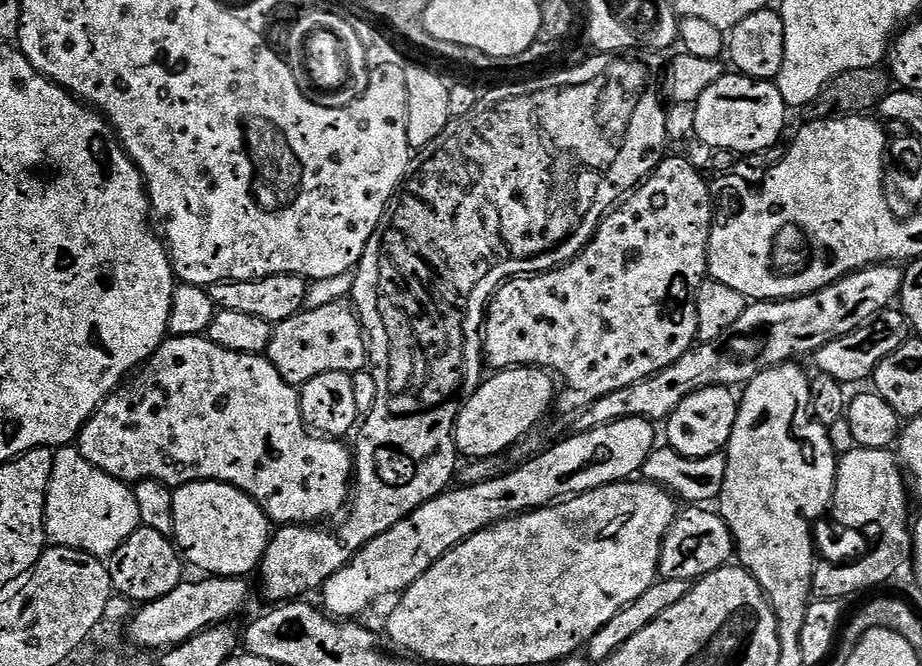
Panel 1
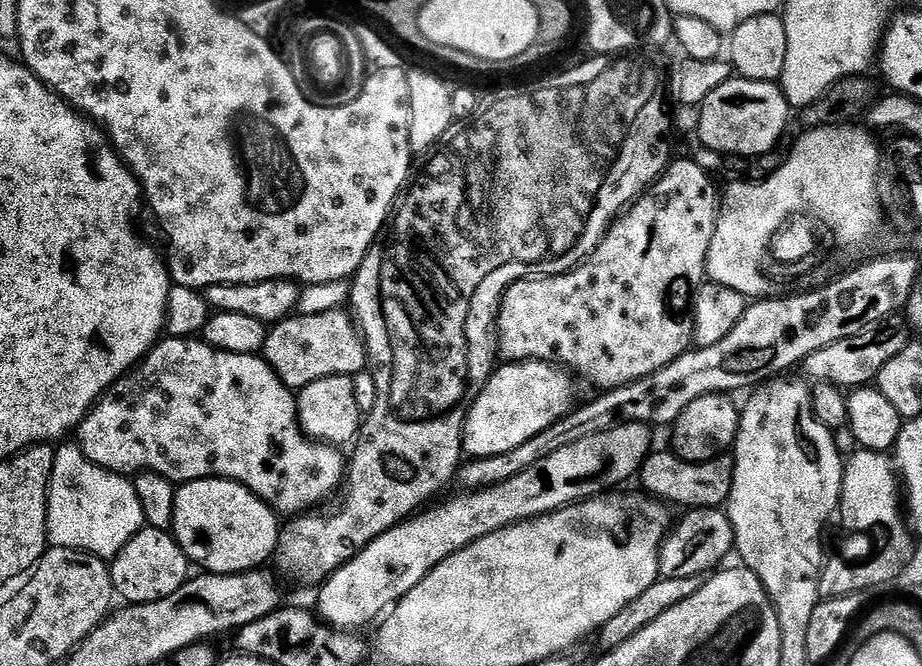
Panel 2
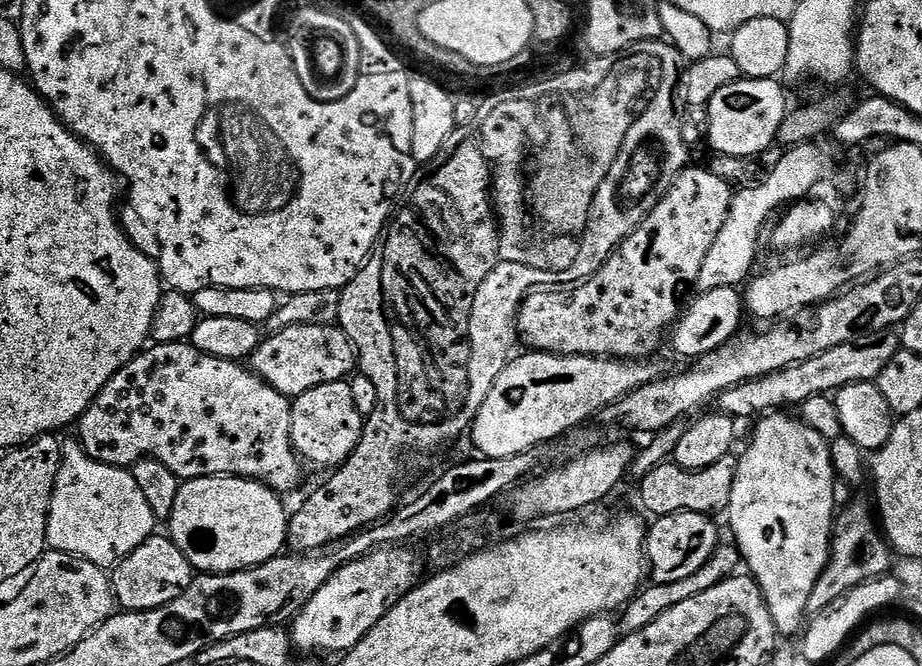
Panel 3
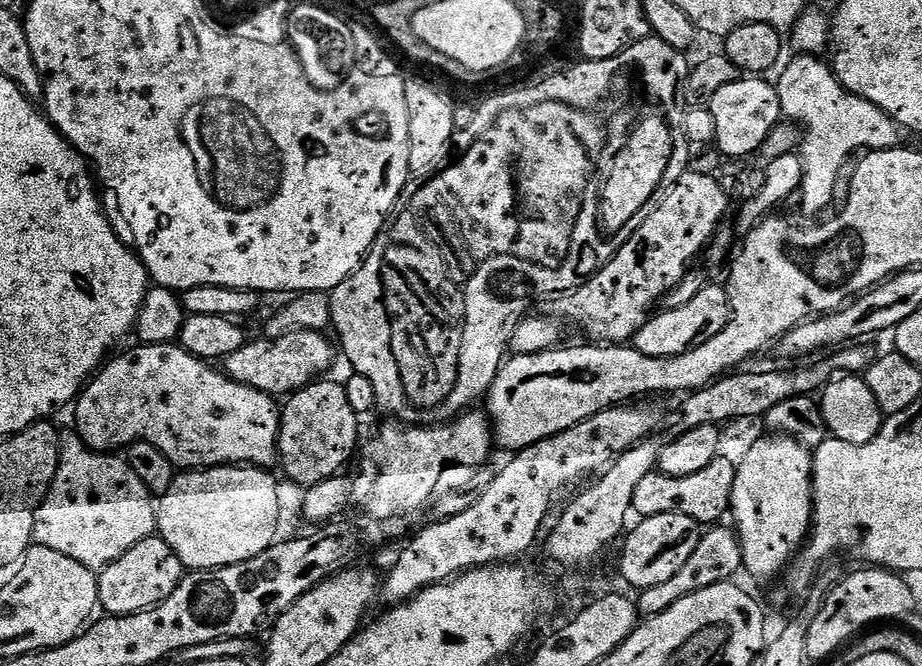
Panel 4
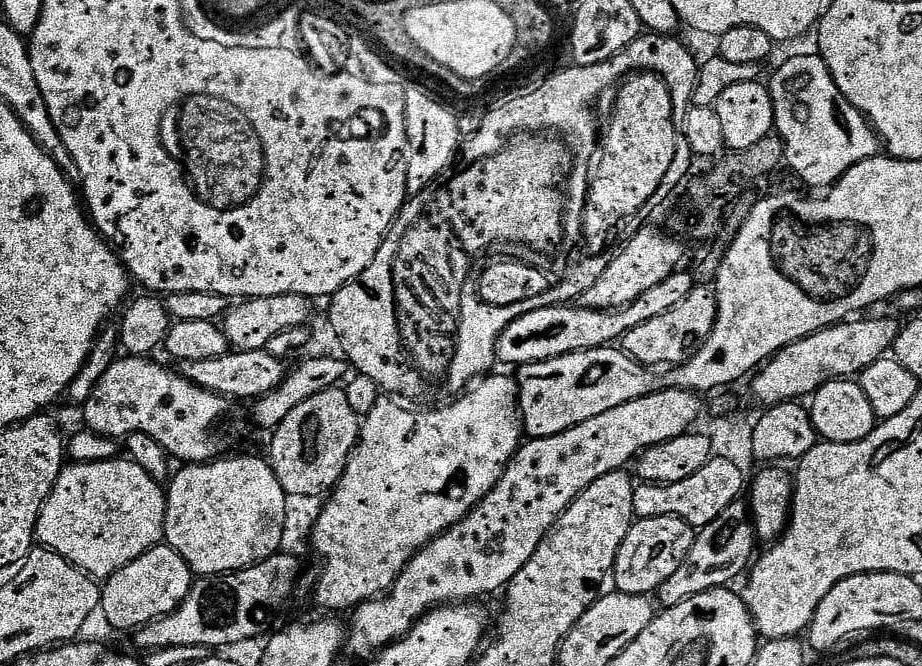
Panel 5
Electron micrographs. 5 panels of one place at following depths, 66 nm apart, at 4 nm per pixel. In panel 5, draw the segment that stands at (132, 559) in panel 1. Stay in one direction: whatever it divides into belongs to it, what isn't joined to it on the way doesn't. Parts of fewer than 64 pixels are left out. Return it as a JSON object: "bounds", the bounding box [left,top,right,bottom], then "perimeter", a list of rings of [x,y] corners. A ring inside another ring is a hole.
{"bounds":[99,542,194,633],"perimeter":[[[161,542],[103,581],[99,611],[104,612],[110,627],[131,633],[170,615],[184,601],[186,594],[190,594],[193,583],[194,573],[187,562],[167,543]]]}

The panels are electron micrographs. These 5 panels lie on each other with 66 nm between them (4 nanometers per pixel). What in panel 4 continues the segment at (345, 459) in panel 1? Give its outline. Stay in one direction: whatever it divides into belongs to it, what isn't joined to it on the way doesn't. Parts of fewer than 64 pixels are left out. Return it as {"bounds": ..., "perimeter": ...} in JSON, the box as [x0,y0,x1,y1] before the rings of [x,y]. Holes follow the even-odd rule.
{"bounds":[74,343,281,470],"perimeter":[[[179,343],[136,346],[125,356],[109,359],[88,381],[75,401],[74,430],[93,452],[116,454],[134,443],[157,447],[180,470],[203,470],[225,466],[255,466],[271,469],[278,460],[281,409],[262,390],[242,386],[209,361],[199,360]]]}

